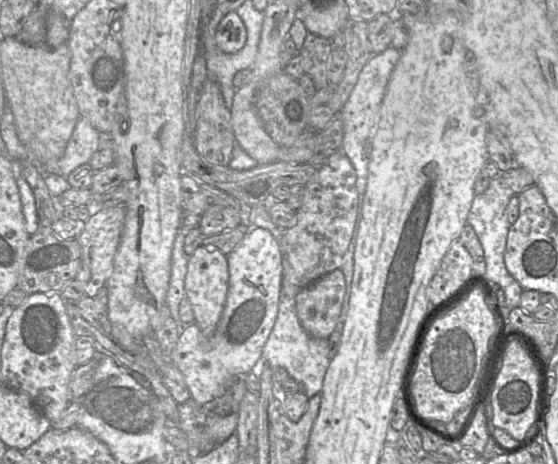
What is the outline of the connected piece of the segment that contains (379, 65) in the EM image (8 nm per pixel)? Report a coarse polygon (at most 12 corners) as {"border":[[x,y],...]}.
{"border":[[401,51],[372,54],[339,113],[358,209],[340,269],[351,291],[380,108]]}

